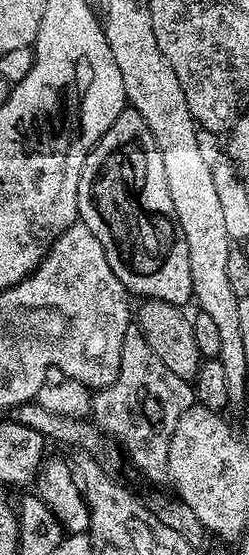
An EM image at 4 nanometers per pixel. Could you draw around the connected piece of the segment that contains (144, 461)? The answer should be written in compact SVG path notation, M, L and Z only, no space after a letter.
M135 333L121 345L121 365L117 377L107 387L98 388L91 401L91 415L104 436L116 439L123 446L125 454L131 458L131 463L153 482L164 482L167 479L167 462L169 461L169 441L173 437L173 429L177 429L177 421L185 412L196 406L194 386L188 380L177 377L177 373L165 369L162 361L153 358L143 341L142 335Z

